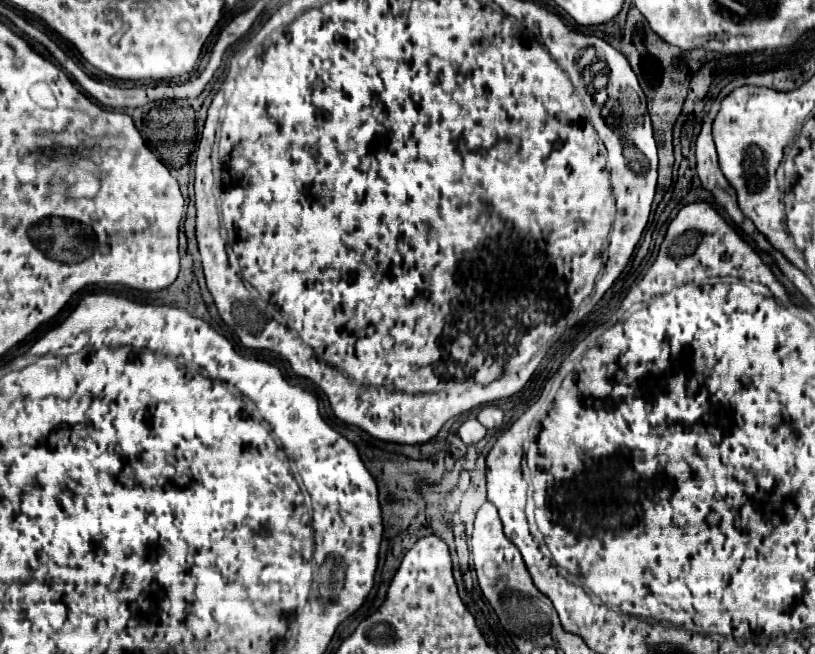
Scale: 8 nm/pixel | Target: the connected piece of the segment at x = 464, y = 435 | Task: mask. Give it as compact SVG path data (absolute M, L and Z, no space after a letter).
M470 418L470 420L460 424L458 434L460 434L464 444L476 444L476 442L480 442L486 436L486 428L476 418Z

